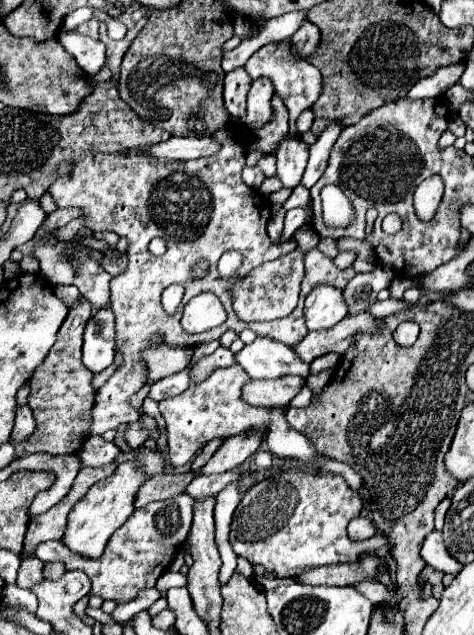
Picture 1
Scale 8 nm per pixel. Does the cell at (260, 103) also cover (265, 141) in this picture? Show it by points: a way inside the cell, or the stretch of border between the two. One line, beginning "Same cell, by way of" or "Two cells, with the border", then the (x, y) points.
Two cells, with the border (251, 133), (253, 131), (256, 131), (257, 129), (262, 128), (264, 124), (267, 124), (269, 121), (271, 121), (271, 99), (275, 93)

